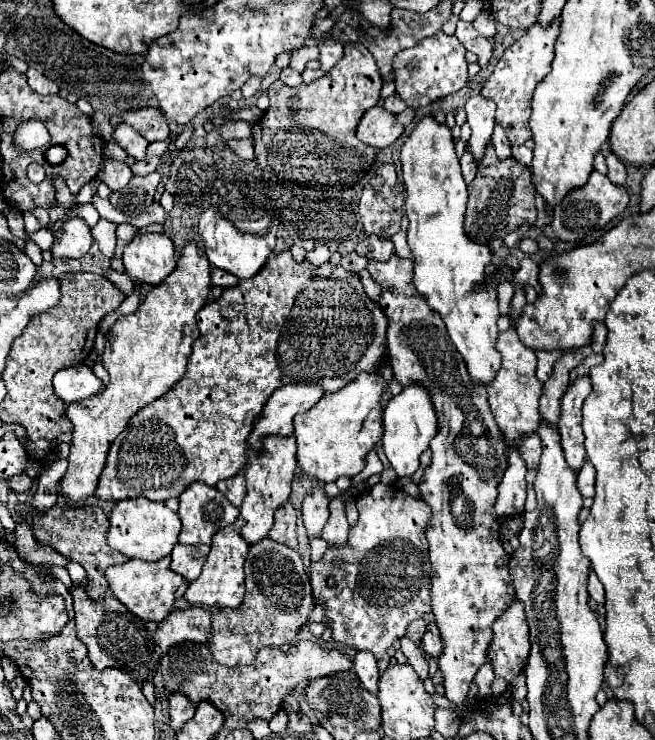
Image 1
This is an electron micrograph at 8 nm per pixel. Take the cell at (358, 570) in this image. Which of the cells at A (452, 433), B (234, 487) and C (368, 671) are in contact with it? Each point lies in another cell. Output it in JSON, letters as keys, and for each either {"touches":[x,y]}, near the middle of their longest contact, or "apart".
{"A":{"touches":[428,549]},"B":"apart","C":{"touches":[374,657]}}

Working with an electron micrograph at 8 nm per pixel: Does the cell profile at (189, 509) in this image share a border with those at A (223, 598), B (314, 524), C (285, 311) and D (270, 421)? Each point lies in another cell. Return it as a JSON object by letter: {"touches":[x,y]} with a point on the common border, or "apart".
{"A":{"touches":[222,528]},"B":"apart","C":{"touches":[194,482]},"D":"apart"}

